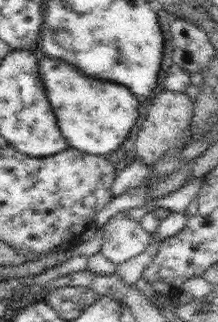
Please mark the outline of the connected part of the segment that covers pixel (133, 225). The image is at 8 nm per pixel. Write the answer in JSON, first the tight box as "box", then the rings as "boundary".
{"box":[100,213,151,265],"boundary":[[[124,213],[113,215],[101,228],[105,236],[100,252],[116,265],[141,254],[151,239],[139,221],[130,220]]]}

